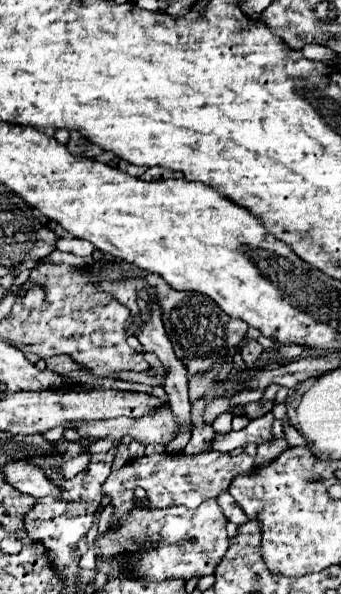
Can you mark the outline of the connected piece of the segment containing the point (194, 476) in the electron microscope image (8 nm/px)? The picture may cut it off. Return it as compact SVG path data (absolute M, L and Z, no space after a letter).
M201 452L201 454L153 454L129 460L119 470L111 472L109 478L103 482L103 494L111 498L111 504L115 506L115 516L111 520L117 522L125 510L133 508L137 504L133 488L141 486L147 490L149 508L165 508L173 504L185 504L185 506L199 506L203 500L217 498L223 490L229 486L229 478L235 478L237 474L245 474L245 470L253 470L255 458L247 452L239 456L229 456L221 452Z

